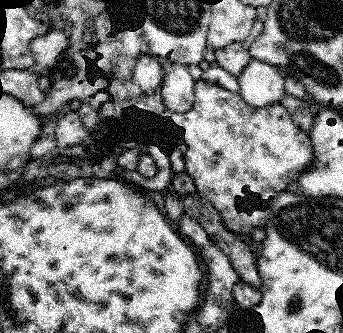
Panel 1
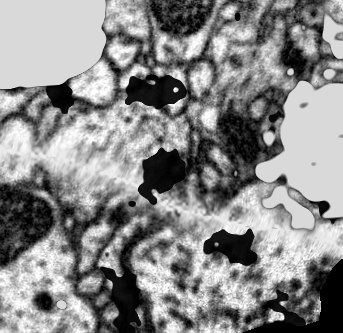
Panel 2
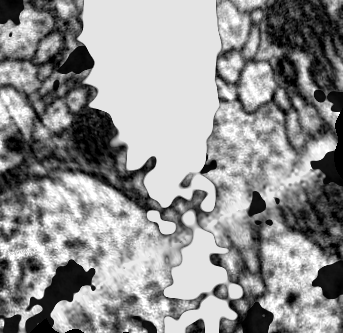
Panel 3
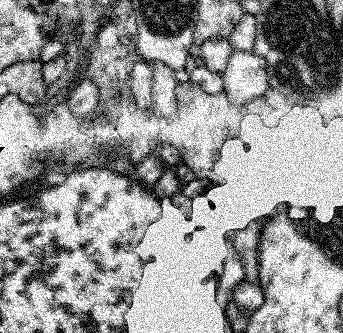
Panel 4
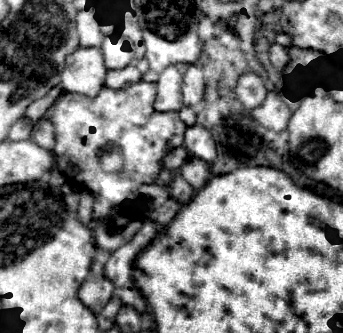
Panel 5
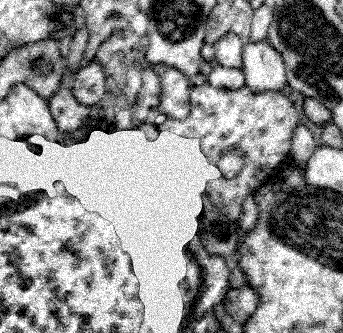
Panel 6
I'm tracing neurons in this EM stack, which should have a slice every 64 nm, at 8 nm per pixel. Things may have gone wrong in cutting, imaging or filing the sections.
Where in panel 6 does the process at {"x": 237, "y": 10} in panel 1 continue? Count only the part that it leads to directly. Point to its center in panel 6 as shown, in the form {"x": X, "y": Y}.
{"x": 231, "y": 15}

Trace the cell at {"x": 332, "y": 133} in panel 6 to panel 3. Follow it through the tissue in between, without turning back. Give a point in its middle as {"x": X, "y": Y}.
{"x": 310, "y": 121}

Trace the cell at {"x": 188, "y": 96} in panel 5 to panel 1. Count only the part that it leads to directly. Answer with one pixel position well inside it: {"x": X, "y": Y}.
{"x": 148, "y": 72}

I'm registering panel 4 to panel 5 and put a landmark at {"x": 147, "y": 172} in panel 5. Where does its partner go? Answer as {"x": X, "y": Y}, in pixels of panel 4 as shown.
{"x": 200, "y": 165}

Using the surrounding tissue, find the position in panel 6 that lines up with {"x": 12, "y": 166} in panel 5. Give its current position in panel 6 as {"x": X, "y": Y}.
{"x": 331, "y": 171}

